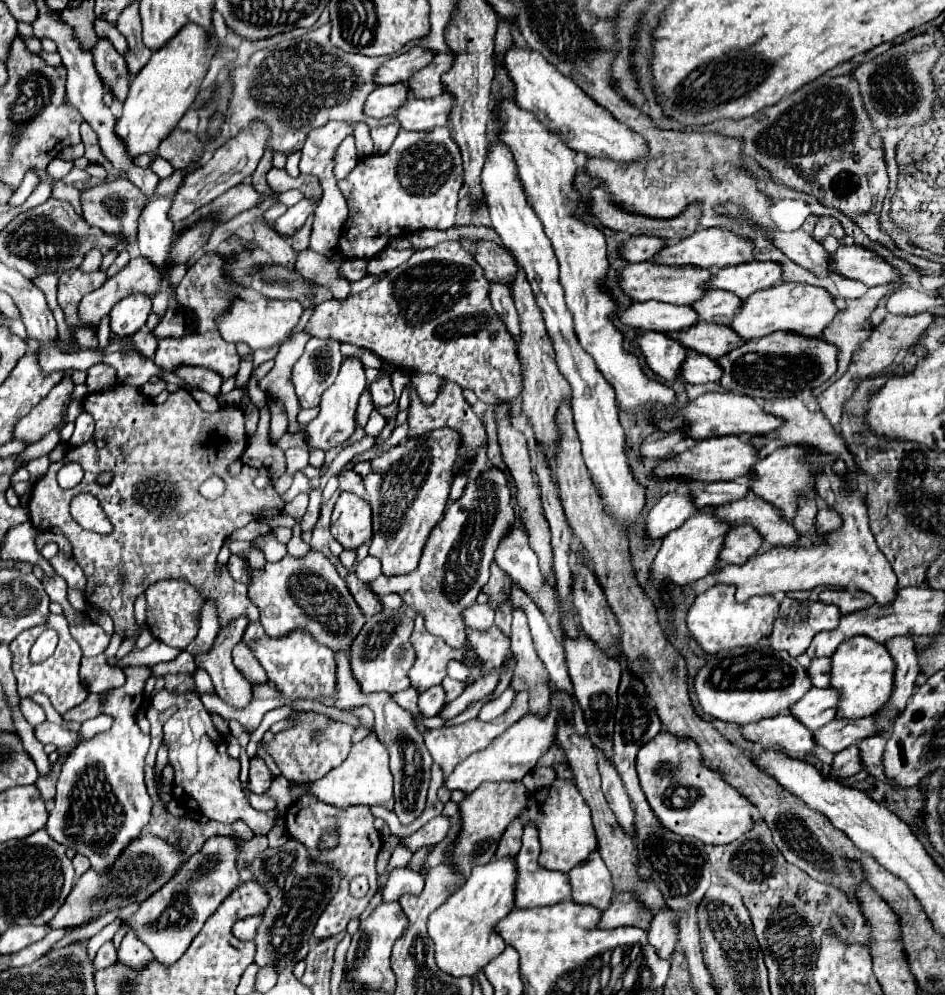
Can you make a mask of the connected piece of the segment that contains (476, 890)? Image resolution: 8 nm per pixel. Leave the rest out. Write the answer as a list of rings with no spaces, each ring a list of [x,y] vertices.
[[[515,858],[491,860],[485,866],[475,866],[467,882],[429,916],[427,932],[435,944],[435,962],[445,974],[473,978],[491,958],[503,952],[505,942],[493,932],[493,926],[515,908],[515,876]]]

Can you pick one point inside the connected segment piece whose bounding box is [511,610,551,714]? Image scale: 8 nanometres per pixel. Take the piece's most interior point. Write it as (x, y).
(530, 675)

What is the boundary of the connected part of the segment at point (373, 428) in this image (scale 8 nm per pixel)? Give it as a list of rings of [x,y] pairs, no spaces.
[[[373,410],[371,416],[369,416],[369,422],[365,426],[365,434],[367,436],[377,436],[383,430],[383,426],[385,426],[385,418],[377,410]]]

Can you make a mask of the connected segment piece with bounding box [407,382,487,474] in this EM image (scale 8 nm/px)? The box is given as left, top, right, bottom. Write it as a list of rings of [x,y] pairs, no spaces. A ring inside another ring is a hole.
[[[445,382],[441,386],[441,390],[439,390],[439,394],[437,394],[437,398],[435,398],[433,404],[425,404],[419,398],[419,394],[415,392],[415,388],[413,386],[409,386],[409,388],[411,388],[411,394],[409,394],[411,396],[411,404],[409,404],[409,412],[407,412],[409,436],[425,436],[425,434],[429,434],[429,432],[433,432],[437,428],[445,428],[445,426],[457,430],[461,434],[461,452],[459,452],[459,462],[457,462],[455,474],[459,474],[461,464],[475,460],[475,456],[481,452],[481,446],[483,446],[485,438],[487,438],[485,426],[483,426],[481,418],[473,412],[471,404],[463,398],[461,388],[455,382]]]

